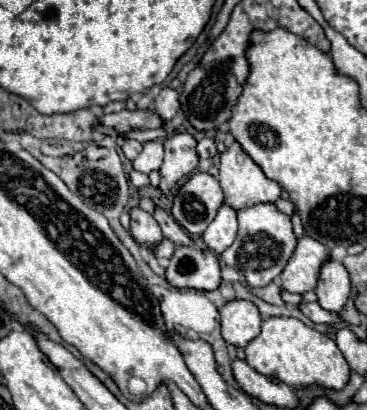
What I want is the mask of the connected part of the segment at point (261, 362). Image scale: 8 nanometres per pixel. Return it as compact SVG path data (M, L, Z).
M267 318L261 324L261 334L245 348L247 364L257 372L277 378L283 384L299 390L319 386L329 390L343 390L349 382L351 368L331 336L319 334L297 318Z

